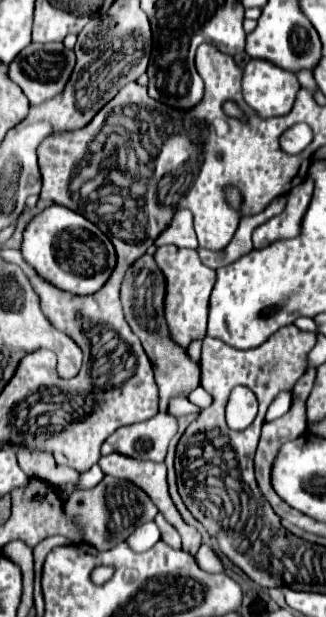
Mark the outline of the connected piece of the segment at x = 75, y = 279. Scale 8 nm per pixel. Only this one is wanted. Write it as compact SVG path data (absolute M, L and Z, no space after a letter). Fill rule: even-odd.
M50 205L32 217L24 229L20 251L26 263L32 265L40 277L58 289L76 295L96 293L106 283L116 265L116 253L110 239L86 217L60 205Z

